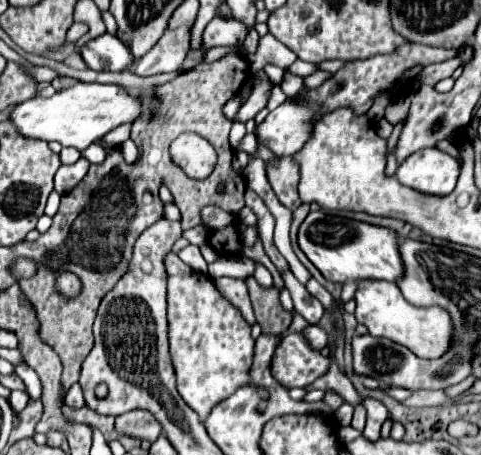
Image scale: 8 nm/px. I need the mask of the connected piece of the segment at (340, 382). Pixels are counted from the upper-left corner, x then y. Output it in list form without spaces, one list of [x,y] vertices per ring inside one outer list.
[[[331,346],[331,362],[327,372],[325,372],[319,380],[315,380],[311,386],[305,387],[305,391],[309,392],[313,390],[313,388],[319,388],[319,390],[335,390],[335,392],[341,394],[341,398],[343,398],[347,404],[351,404],[351,406],[359,406],[359,404],[361,404],[361,398],[359,398],[357,390],[353,388],[351,380],[339,370],[339,364],[337,364],[333,357],[334,352],[335,346]]]

